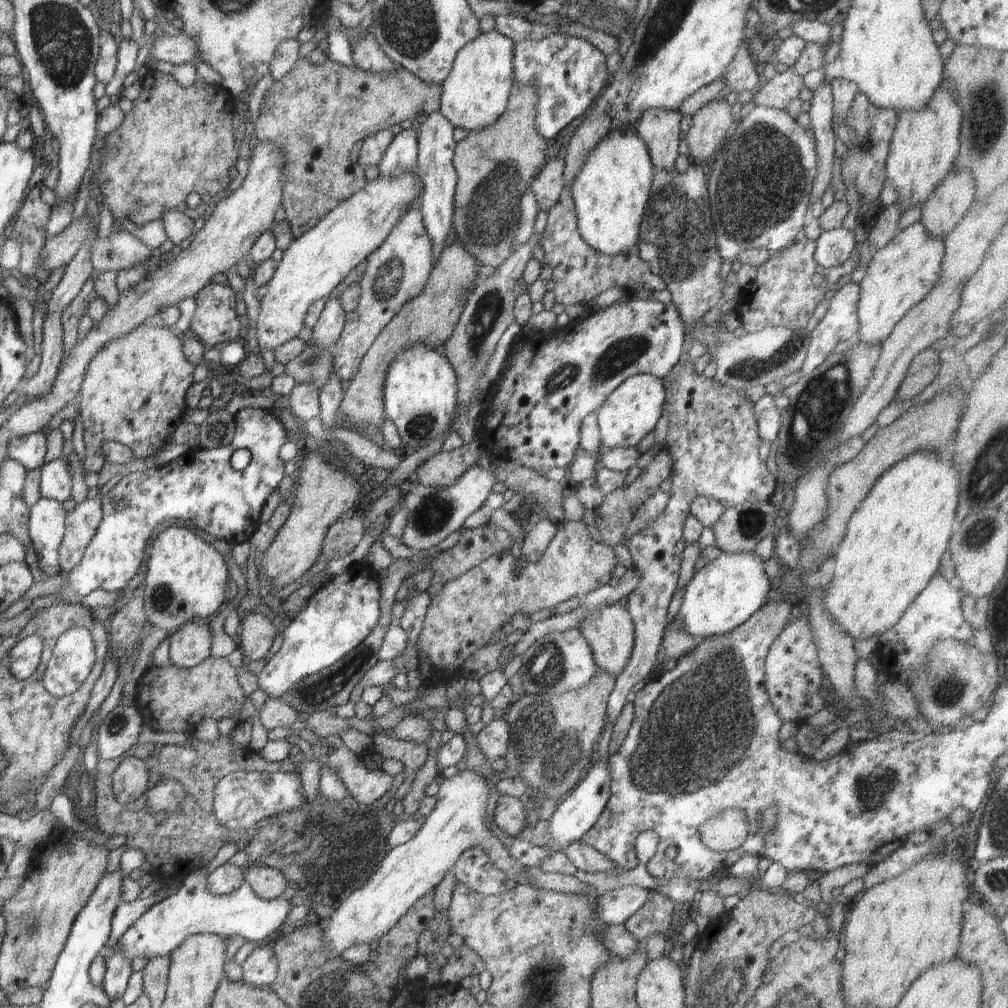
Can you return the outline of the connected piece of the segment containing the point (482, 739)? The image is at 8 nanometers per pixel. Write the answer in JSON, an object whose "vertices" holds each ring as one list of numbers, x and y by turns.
{"vertices":[[497,715,493,721,485,725,476,740,488,761,493,762,496,759,505,758,511,736,509,735,509,724,503,715]]}

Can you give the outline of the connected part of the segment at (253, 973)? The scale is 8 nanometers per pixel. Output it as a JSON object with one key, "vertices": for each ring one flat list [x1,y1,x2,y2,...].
{"vertices":[[272,944,256,947,242,963,243,980,255,987,271,987,279,966]]}

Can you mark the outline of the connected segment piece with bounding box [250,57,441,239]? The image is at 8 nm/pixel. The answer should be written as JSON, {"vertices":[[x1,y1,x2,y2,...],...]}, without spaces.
{"vertices":[[299,57,296,66,284,78,273,82,264,97,265,104,260,107,258,121,250,127,255,142,276,145,285,158,281,204,286,212,285,220,291,226,293,238,297,239,314,228,337,204,365,185,367,179,364,169,359,163,349,159,350,150,358,140,390,129,393,124,400,124,407,118,412,121,419,115,426,117,432,112,438,112,440,101,440,84,425,83,402,65,394,66,394,70,385,75,365,71,358,65,342,65,332,59,316,66,305,57]]}

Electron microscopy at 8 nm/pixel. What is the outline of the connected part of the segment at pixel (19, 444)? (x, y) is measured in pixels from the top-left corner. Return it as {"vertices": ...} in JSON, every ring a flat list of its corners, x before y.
{"vertices":[[28,433,23,437,12,439,9,442,9,457,20,462,22,466,25,466,27,471,34,470,34,468,41,467,44,464,46,458,46,449,47,440,44,433]]}

